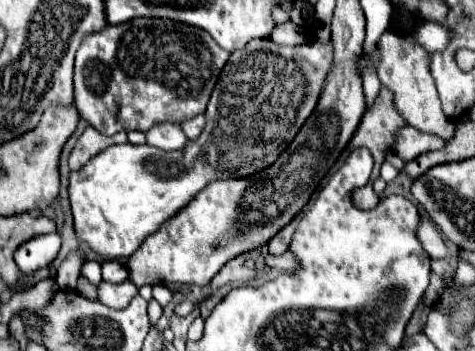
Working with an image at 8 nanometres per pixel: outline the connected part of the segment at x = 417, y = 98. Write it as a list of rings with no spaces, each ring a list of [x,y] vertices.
[[[396,27],[388,29],[380,37],[378,47],[382,53],[380,65],[378,65],[378,77],[380,77],[382,85],[394,93],[394,99],[392,99],[394,107],[398,107],[404,121],[408,125],[416,127],[418,131],[436,133],[448,141],[454,135],[454,123],[450,123],[450,119],[440,109],[440,99],[438,99],[434,79],[432,79],[430,67],[428,67],[428,53],[422,47],[404,41]]]

